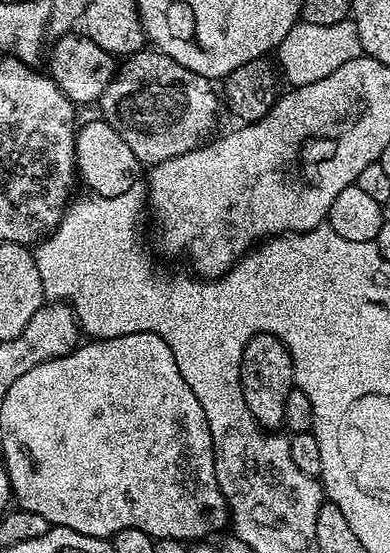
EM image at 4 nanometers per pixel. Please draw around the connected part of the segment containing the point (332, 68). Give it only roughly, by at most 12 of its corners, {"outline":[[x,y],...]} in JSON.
{"outline":[[299,20],[276,51],[291,87],[363,57],[352,20]]}

